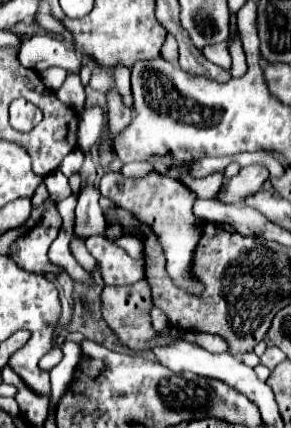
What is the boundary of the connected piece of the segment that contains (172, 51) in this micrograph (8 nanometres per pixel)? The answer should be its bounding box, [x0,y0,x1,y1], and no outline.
[162,36,178,62]

